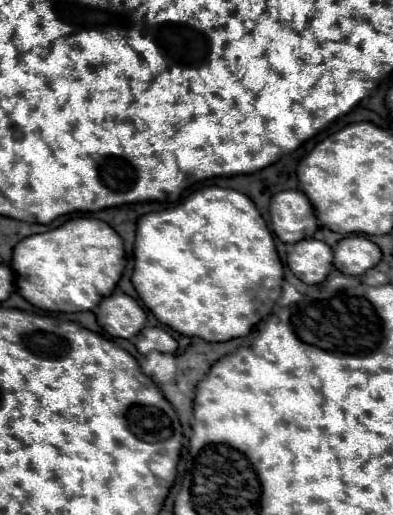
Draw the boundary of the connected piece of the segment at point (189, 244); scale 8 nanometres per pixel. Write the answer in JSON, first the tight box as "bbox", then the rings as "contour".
{"bbox":[132,187,282,341],"contour":[[[204,187],[184,203],[138,219],[134,247],[132,285],[154,317],[174,331],[206,341],[230,341],[244,337],[280,299],[282,263],[272,233],[256,205],[234,189]]]}

